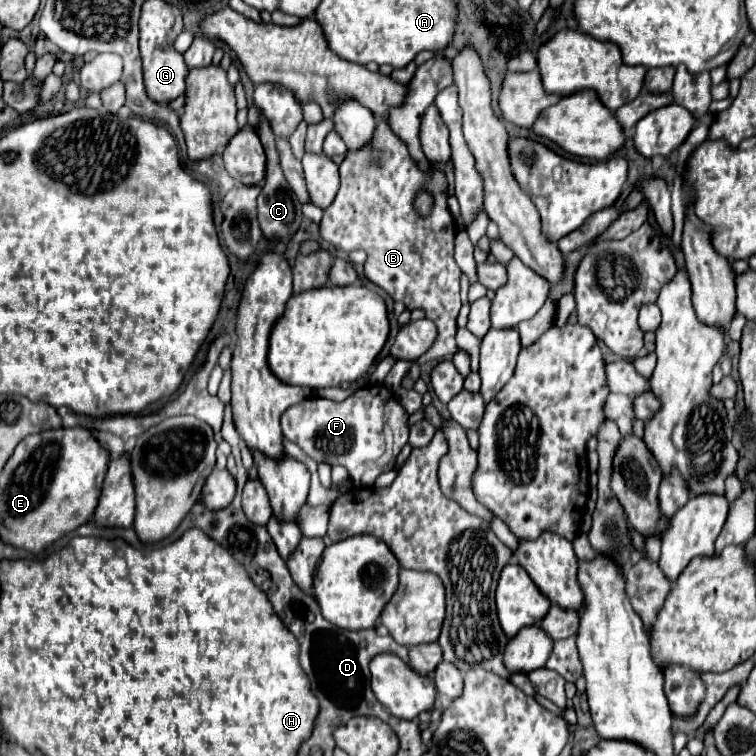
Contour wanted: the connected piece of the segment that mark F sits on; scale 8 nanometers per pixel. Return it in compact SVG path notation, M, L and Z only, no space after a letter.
M370 384L370 388L364 386L356 390L344 402L316 396L290 406L282 414L282 432L290 442L298 444L308 458L318 464L342 464L348 468L354 486L366 488L372 486L382 472L394 470L396 458L408 442L408 414L384 384Z

